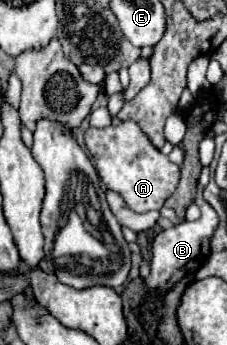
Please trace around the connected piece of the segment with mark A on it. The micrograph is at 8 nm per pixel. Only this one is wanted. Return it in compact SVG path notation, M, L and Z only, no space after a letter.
M119 122L107 128L89 128L85 132L89 156L101 176L101 182L123 196L127 206L135 212L159 210L179 184L179 166L161 154L147 134L135 122Z

